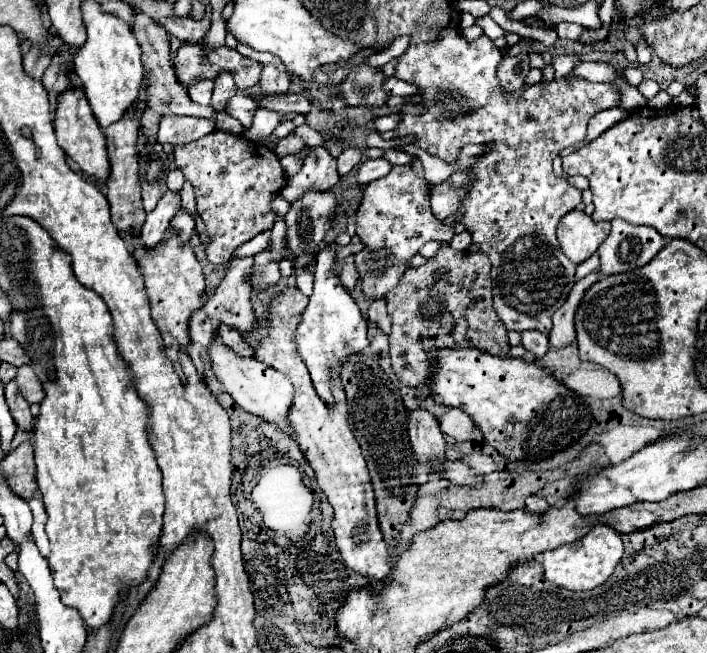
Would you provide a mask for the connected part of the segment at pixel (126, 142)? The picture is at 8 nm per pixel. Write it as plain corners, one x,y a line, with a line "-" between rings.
132,110
126,112
122,120
112,124
106,132
106,144
108,144
108,160
110,160
110,176
108,176
108,202
110,202
110,214
112,222
120,232
138,234
146,212
142,208
140,198
140,178
138,178
138,154
136,154
136,138
138,138
138,126
136,120
132,120

